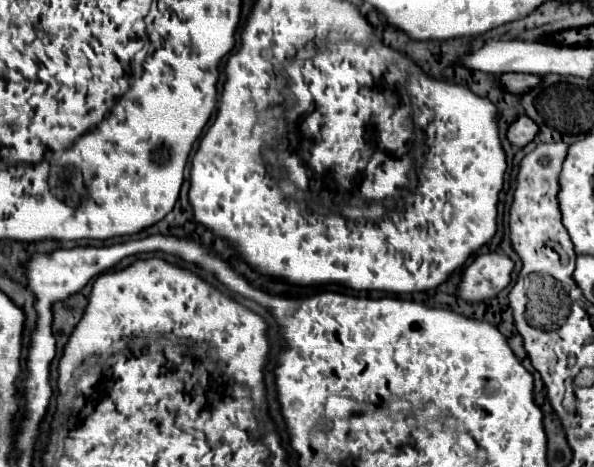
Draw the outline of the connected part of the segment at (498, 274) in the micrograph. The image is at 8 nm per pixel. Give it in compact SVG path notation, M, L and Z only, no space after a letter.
M487 252L463 270L457 286L457 296L469 304L495 298L511 282L513 262L501 252Z

